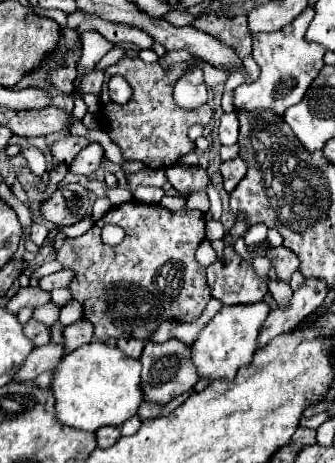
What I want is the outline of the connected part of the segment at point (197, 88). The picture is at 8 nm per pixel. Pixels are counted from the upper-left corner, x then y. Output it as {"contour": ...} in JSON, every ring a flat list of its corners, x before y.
{"contour":[[188,61,188,65,190,65,190,71,182,79,178,79,178,83,174,85,174,101,182,109,194,111,206,103,208,91,206,91,206,83,202,79,202,71,190,61]]}

